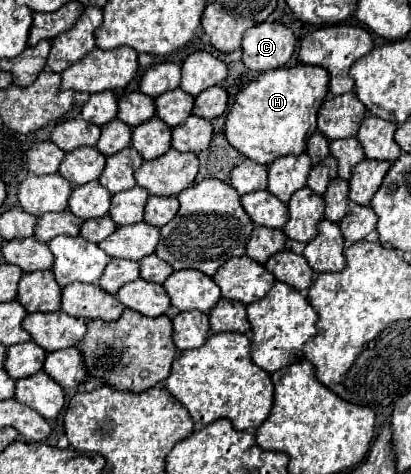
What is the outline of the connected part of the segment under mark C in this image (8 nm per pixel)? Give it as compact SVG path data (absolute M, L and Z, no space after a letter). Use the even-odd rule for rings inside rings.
M261 23L245 33L241 47L247 69L277 69L291 59L295 51L295 33L283 23Z

